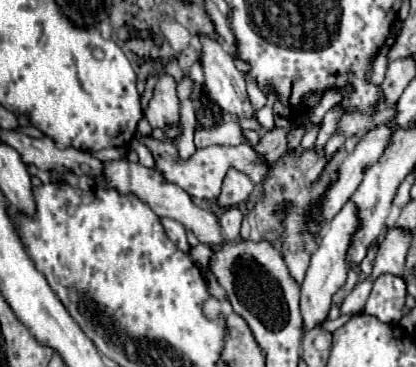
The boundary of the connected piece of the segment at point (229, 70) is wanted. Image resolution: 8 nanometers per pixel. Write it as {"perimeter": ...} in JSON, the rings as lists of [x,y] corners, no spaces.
{"perimeter":[[[201,37],[201,67],[205,73],[205,87],[223,111],[237,117],[255,115],[245,91],[243,73],[235,67],[231,55],[209,37]]]}

